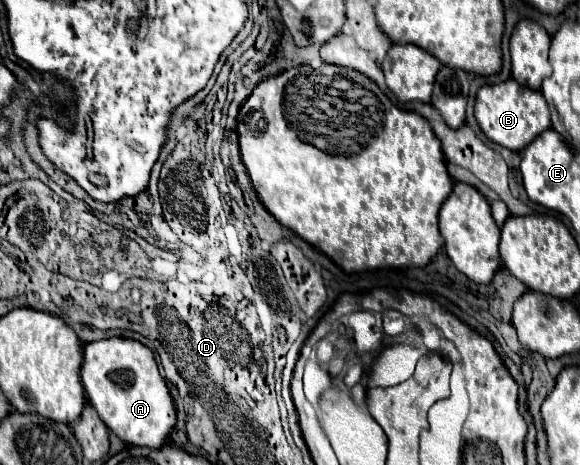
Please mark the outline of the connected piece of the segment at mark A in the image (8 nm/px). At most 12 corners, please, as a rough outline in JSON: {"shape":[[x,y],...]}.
{"shape":[[84,344],[88,402],[120,440],[160,448],[176,410],[150,348]]}

